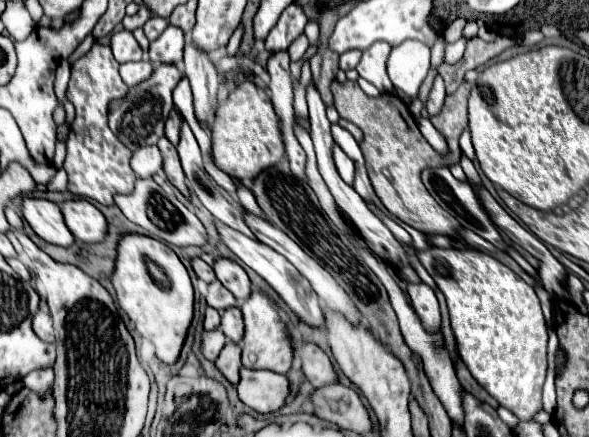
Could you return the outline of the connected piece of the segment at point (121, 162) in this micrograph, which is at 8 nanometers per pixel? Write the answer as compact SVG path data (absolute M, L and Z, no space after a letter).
M93 44L93 48L73 62L71 80L67 86L67 100L75 106L75 122L67 140L65 172L69 176L67 190L75 196L91 198L101 204L113 204L115 194L129 194L133 190L135 172L129 164L131 152L125 148L117 136L107 126L107 106L111 100L125 96L127 86L119 78L119 64L105 44Z

